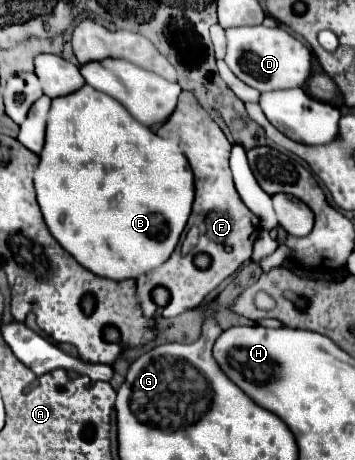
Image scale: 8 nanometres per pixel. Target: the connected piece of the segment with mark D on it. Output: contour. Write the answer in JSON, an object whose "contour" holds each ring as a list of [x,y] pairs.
{"contour":[[[252,26],[252,28],[226,28],[226,56],[224,62],[228,68],[248,86],[266,92],[266,90],[280,90],[302,86],[310,76],[310,50],[294,38],[286,28],[266,28],[266,26]]]}

